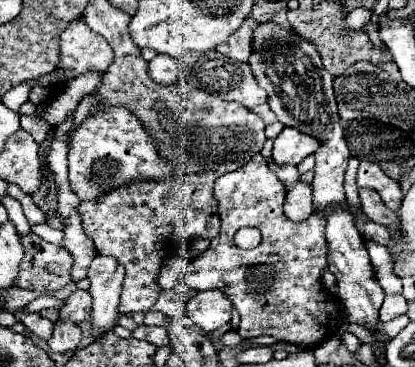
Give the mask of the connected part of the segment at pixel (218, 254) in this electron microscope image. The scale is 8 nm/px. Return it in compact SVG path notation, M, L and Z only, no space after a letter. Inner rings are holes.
M255 154L245 166L235 172L223 174L215 182L215 198L219 200L219 216L221 216L221 232L205 252L201 252L183 274L183 280L193 290L209 290L217 288L225 292L233 300L233 306L239 310L239 334L243 338L253 338L261 334L271 334L277 340L315 346L325 338L325 324L321 308L327 308L327 336L335 328L335 322L341 316L339 304L329 298L321 284L321 272L327 268L327 242L325 242L325 212L315 210L309 220L291 222L283 214L283 200L285 200L285 184L267 168L267 162L261 154ZM243 226L255 226L263 234L263 242L253 250L241 250L235 246L233 236Z

